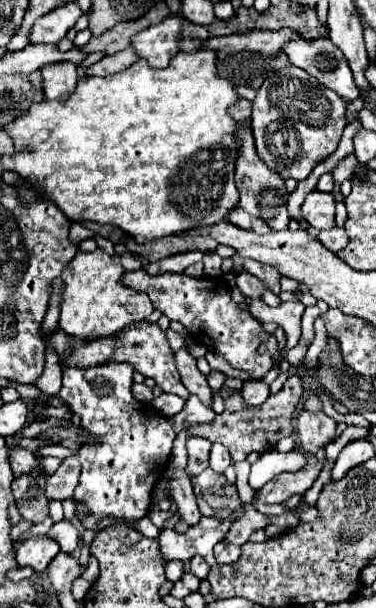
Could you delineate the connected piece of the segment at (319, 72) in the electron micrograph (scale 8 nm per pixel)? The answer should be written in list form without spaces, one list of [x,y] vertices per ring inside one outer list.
[[[297,39],[285,45],[285,53],[295,67],[305,69],[337,95],[351,101],[359,97],[359,89],[351,79],[347,59],[343,59],[343,53],[331,43],[331,39],[327,39],[327,43],[323,43],[323,39]]]

